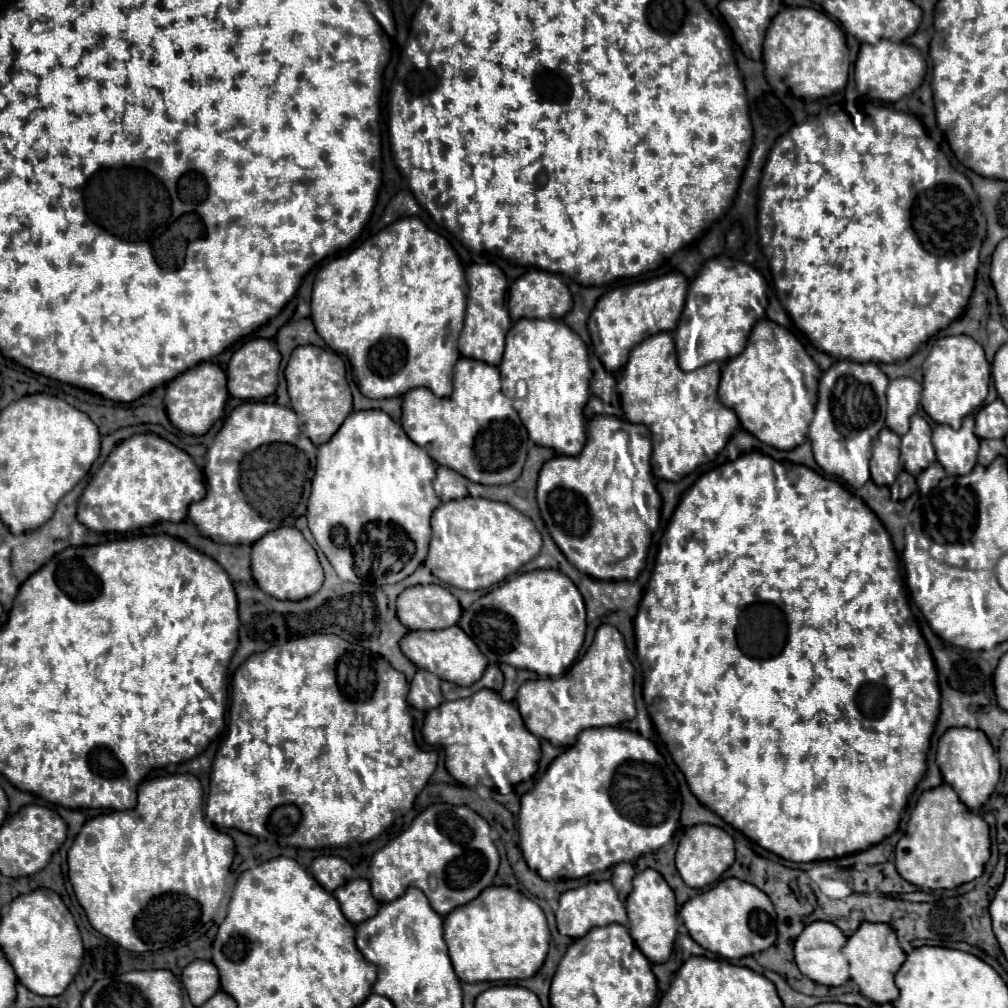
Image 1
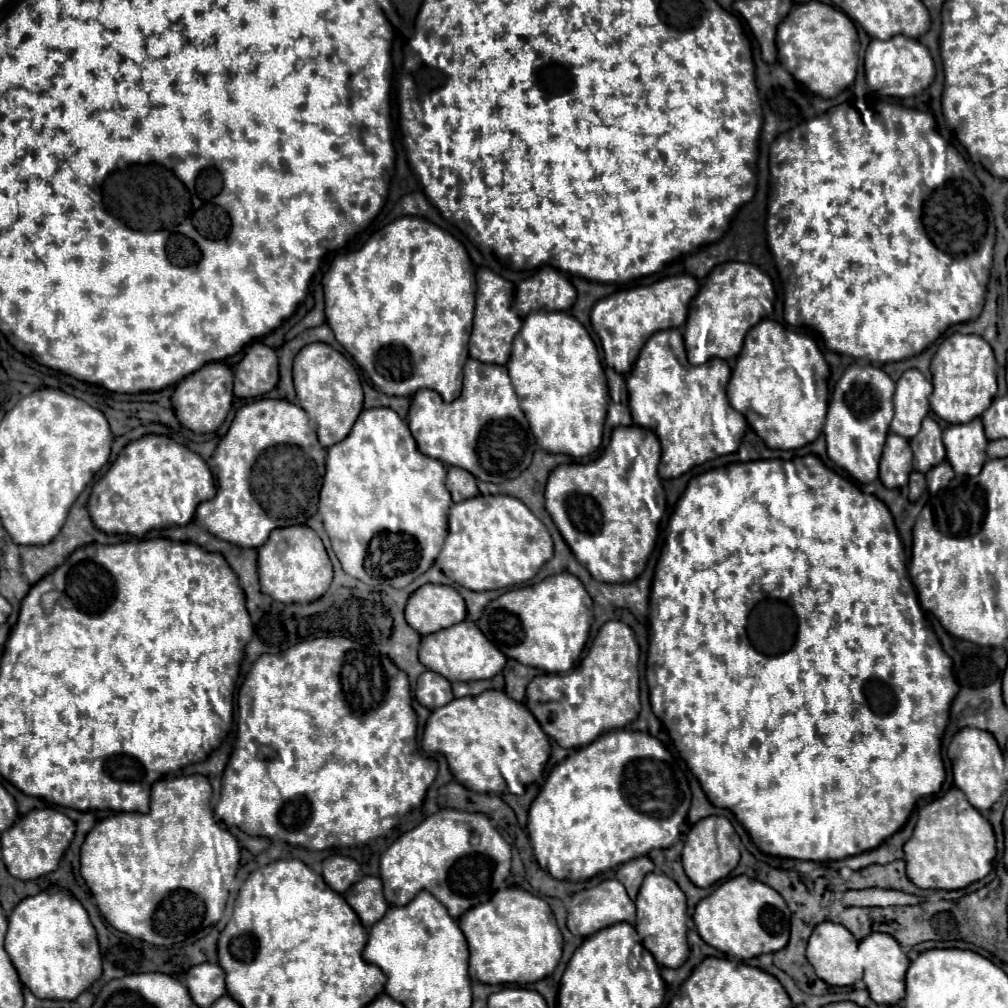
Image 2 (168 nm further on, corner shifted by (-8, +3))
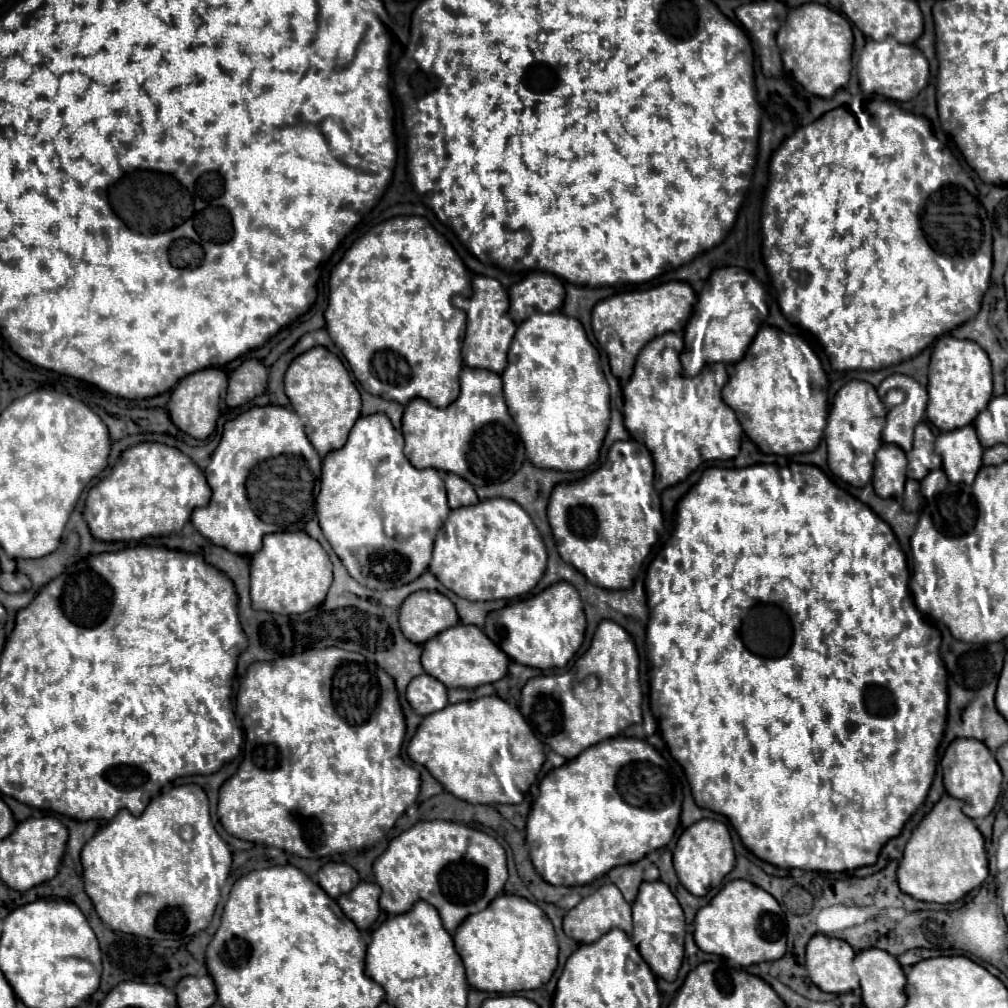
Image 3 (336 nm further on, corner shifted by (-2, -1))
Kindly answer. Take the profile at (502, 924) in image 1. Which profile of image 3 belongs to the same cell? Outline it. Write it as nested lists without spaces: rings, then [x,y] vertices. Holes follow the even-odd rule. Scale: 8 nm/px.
[[[498,895],[484,911],[466,917],[466,921],[462,921],[454,933],[454,945],[464,961],[468,983],[478,991],[518,993],[526,989],[538,989],[550,981],[558,965],[558,943],[550,919],[536,903],[518,895]]]

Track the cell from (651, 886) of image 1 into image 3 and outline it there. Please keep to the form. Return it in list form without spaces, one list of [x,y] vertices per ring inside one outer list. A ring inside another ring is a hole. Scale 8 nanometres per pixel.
[[[662,881],[642,883],[638,897],[632,903],[632,915],[634,915],[632,941],[636,943],[640,955],[650,965],[654,975],[666,981],[674,981],[684,959],[684,913],[678,899],[670,891],[670,887]]]

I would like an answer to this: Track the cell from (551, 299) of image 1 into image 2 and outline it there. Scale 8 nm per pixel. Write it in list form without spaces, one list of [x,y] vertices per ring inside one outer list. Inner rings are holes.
[[[542,267],[524,279],[516,291],[514,309],[520,317],[532,311],[568,311],[576,301],[576,289],[566,273],[554,267]]]

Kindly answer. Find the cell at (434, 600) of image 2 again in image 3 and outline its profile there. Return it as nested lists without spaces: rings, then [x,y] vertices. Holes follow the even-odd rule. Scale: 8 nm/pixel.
[[[416,591],[400,607],[400,629],[406,639],[418,645],[456,623],[454,603],[438,591]]]

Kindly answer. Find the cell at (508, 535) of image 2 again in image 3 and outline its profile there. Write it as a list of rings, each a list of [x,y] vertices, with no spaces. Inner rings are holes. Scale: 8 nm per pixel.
[[[486,499],[476,505],[458,507],[450,511],[450,517],[438,531],[430,571],[442,581],[442,585],[454,591],[458,597],[468,601],[490,601],[490,599],[512,599],[528,593],[536,587],[546,569],[546,547],[532,523],[530,515],[510,499]]]

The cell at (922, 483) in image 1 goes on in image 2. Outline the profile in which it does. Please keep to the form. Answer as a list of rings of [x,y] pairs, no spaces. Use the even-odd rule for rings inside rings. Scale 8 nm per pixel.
[[[944,461],[944,463],[936,465],[934,469],[930,469],[926,473],[926,481],[928,481],[930,493],[936,493],[940,489],[944,489],[948,485],[948,481],[952,481],[952,477],[954,477],[954,469],[950,467],[948,461]]]

